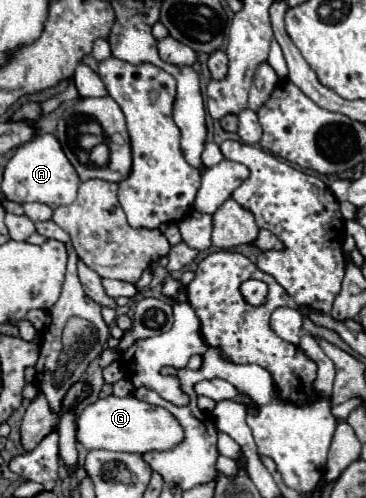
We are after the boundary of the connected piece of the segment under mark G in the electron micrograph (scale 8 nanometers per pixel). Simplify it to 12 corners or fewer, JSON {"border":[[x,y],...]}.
{"border":[[134,396],[86,406],[76,440],[114,452],[164,452],[180,422]]}

